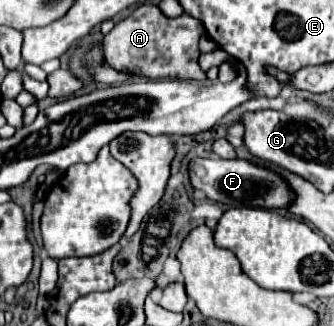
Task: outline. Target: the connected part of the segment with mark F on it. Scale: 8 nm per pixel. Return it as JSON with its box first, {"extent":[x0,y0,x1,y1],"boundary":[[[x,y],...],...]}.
{"extent":[188,157,294,209],"boundary":[[[198,157],[190,161],[188,173],[190,173],[190,183],[194,189],[202,189],[208,199],[216,203],[224,203],[228,207],[244,205],[244,207],[278,209],[278,207],[288,207],[294,197],[286,181],[280,175],[244,159],[228,161],[228,159],[218,159],[218,157],[208,157],[208,159]]]}

